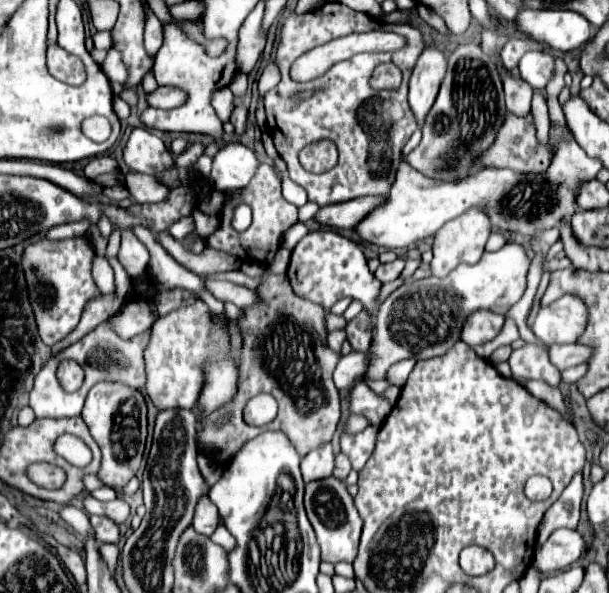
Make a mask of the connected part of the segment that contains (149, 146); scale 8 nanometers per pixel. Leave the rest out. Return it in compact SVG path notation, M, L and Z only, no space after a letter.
M144 127L132 129L130 139L124 147L124 163L128 165L130 171L146 173L154 177L158 177L158 173L174 165L164 141L156 137L154 131Z

